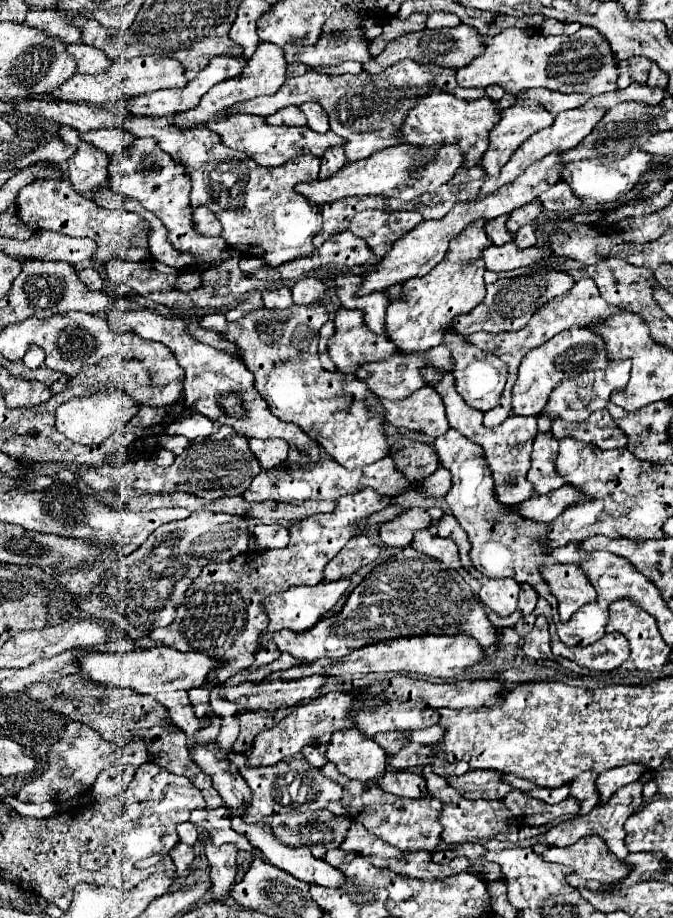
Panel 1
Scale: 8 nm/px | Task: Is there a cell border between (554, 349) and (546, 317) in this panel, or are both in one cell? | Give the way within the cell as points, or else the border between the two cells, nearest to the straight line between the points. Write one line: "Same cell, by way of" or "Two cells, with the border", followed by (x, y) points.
Two cells, with the border (512, 413), (512, 387), (516, 382), (522, 359), (532, 349), (543, 345), (546, 341), (552, 339), (554, 335), (566, 329), (590, 327)

